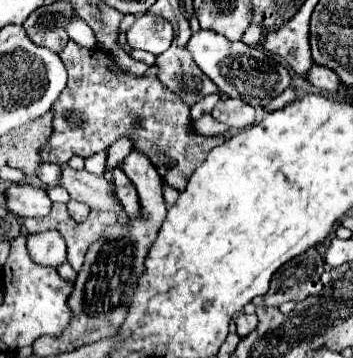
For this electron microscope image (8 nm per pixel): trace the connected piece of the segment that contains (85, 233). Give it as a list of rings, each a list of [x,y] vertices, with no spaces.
[[[54,204],[48,218],[26,218],[24,226],[30,234],[44,232],[50,228],[58,230],[68,244],[68,262],[76,272],[80,272],[88,248],[98,238],[102,238],[106,228],[114,222],[116,214],[104,214],[100,210],[92,210],[84,222],[74,222],[66,212],[66,204]]]

